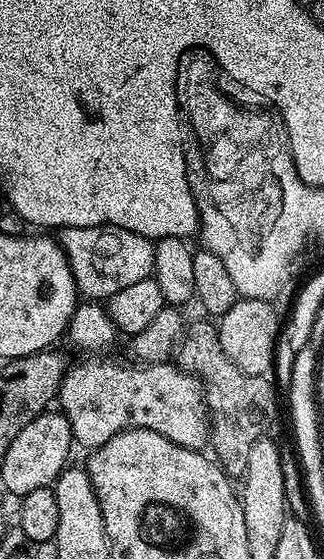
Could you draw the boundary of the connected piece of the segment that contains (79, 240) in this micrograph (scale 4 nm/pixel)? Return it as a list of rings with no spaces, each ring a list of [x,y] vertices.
[[[103,225],[100,227],[63,227],[60,231],[60,244],[66,261],[72,271],[72,277],[78,286],[79,296],[90,301],[105,301],[110,296],[144,281],[152,275],[152,243],[132,233]]]

